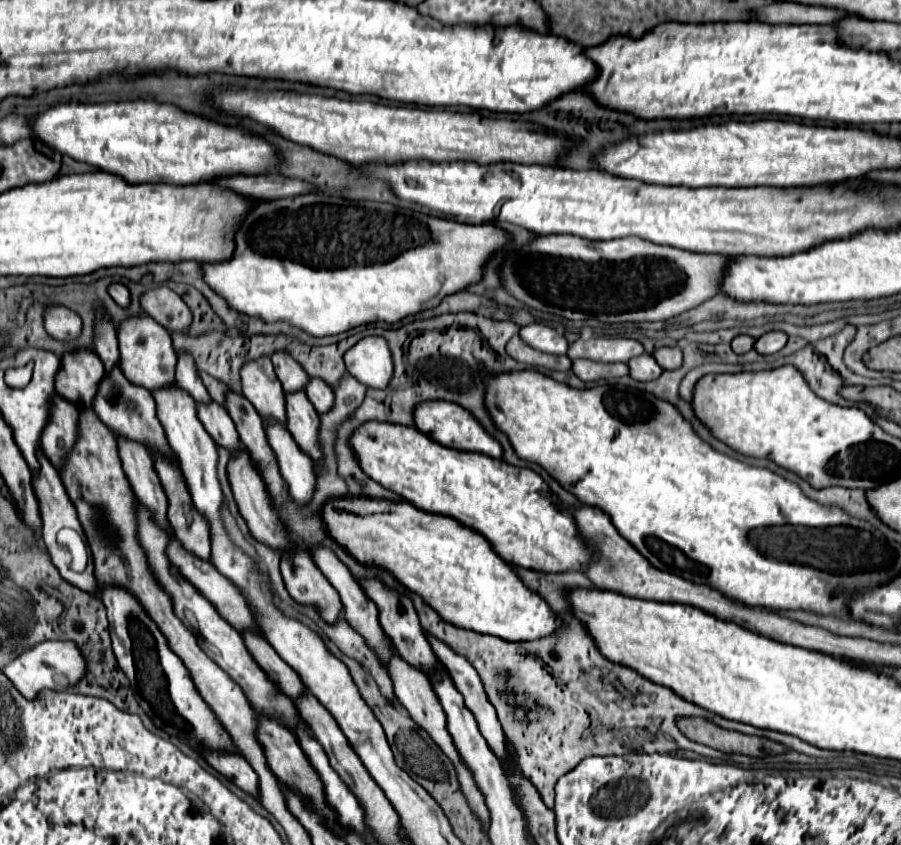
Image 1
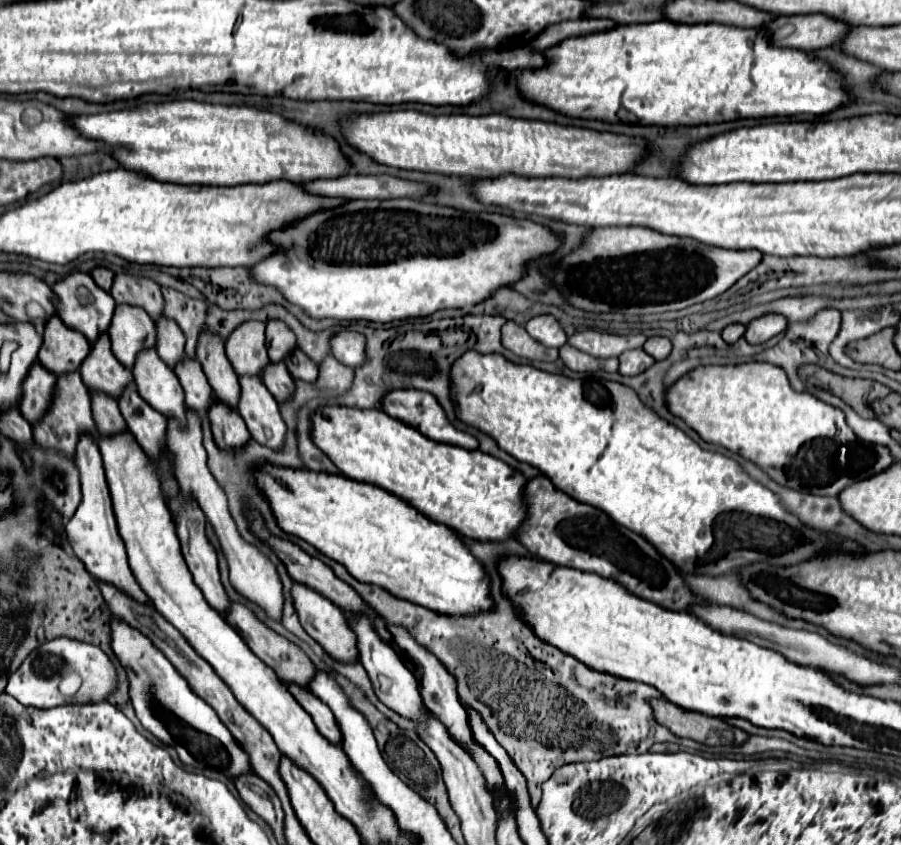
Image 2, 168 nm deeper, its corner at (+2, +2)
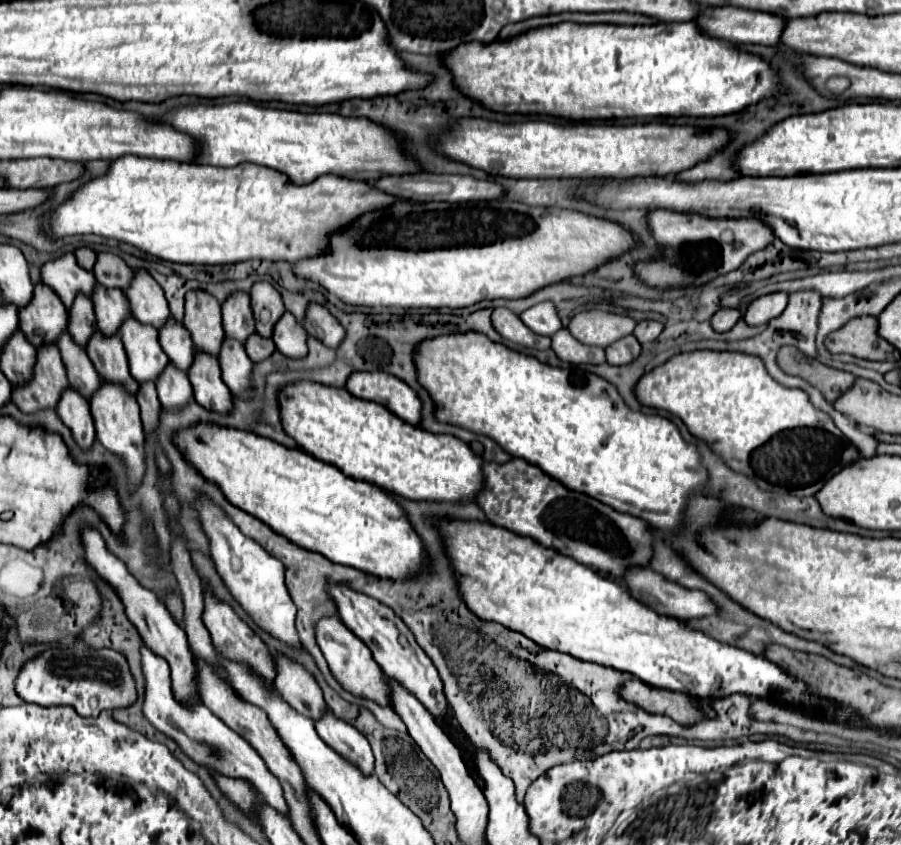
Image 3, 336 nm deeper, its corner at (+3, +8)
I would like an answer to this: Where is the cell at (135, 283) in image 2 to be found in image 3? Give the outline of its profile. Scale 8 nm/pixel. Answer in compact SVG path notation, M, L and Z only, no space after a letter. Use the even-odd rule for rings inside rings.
M100 253L94 265L98 283L108 289L128 289L134 281L134 271L114 253Z

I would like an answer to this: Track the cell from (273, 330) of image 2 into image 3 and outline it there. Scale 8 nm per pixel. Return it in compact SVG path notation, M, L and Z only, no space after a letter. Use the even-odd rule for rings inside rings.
M256 283L250 293L252 311L256 319L258 335L270 339L274 333L274 325L284 315L284 303L280 293L270 283Z

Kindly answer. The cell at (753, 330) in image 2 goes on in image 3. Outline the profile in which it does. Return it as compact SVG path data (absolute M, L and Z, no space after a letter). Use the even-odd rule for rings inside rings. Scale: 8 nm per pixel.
M770 293L770 295L762 295L758 299L754 299L748 307L748 311L744 313L744 321L750 327L756 325L764 325L768 321L772 321L774 317L778 317L788 305L788 295L786 293Z

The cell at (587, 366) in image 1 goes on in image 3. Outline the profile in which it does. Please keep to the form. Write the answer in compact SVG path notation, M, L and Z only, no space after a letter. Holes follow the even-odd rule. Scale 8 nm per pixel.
M560 329L558 333L552 335L552 349L554 353L566 361L566 363L592 363L592 365L600 365L606 361L604 349L598 347L590 347L590 345L582 345L578 339L574 339L570 335L568 329Z

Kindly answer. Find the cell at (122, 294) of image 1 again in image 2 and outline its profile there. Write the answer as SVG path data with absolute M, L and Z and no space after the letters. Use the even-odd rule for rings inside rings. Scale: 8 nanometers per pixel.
M95 267L91 271L91 277L93 281L99 285L99 287L105 287L107 291L111 289L111 283L113 283L113 271L107 269L107 267Z

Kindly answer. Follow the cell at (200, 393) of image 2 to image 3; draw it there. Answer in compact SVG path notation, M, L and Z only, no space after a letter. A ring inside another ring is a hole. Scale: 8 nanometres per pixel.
M174 319L168 321L164 329L160 329L160 345L164 353L170 357L170 361L184 373L190 371L190 365L194 363L194 343L190 339L190 333L184 325L176 323Z

